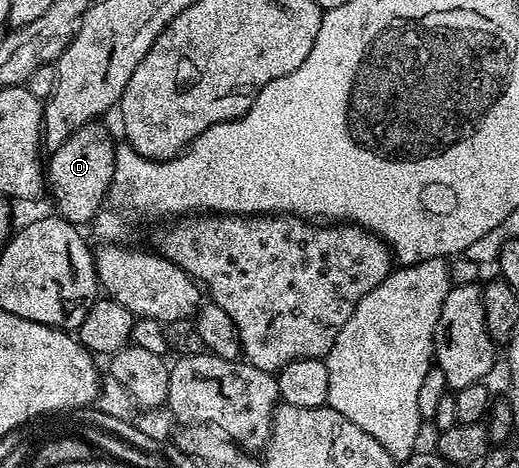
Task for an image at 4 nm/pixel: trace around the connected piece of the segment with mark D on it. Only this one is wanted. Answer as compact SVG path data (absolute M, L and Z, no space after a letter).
M94 121L86 123L82 128L78 128L78 132L74 132L74 136L70 136L66 140L66 144L62 144L56 150L51 151L50 161L46 166L46 182L50 187L50 194L52 190L53 200L56 201L55 213L68 222L77 224L91 223L105 205L108 190L112 187L118 142L117 139L112 139L112 134L106 127L100 125L104 124Z

